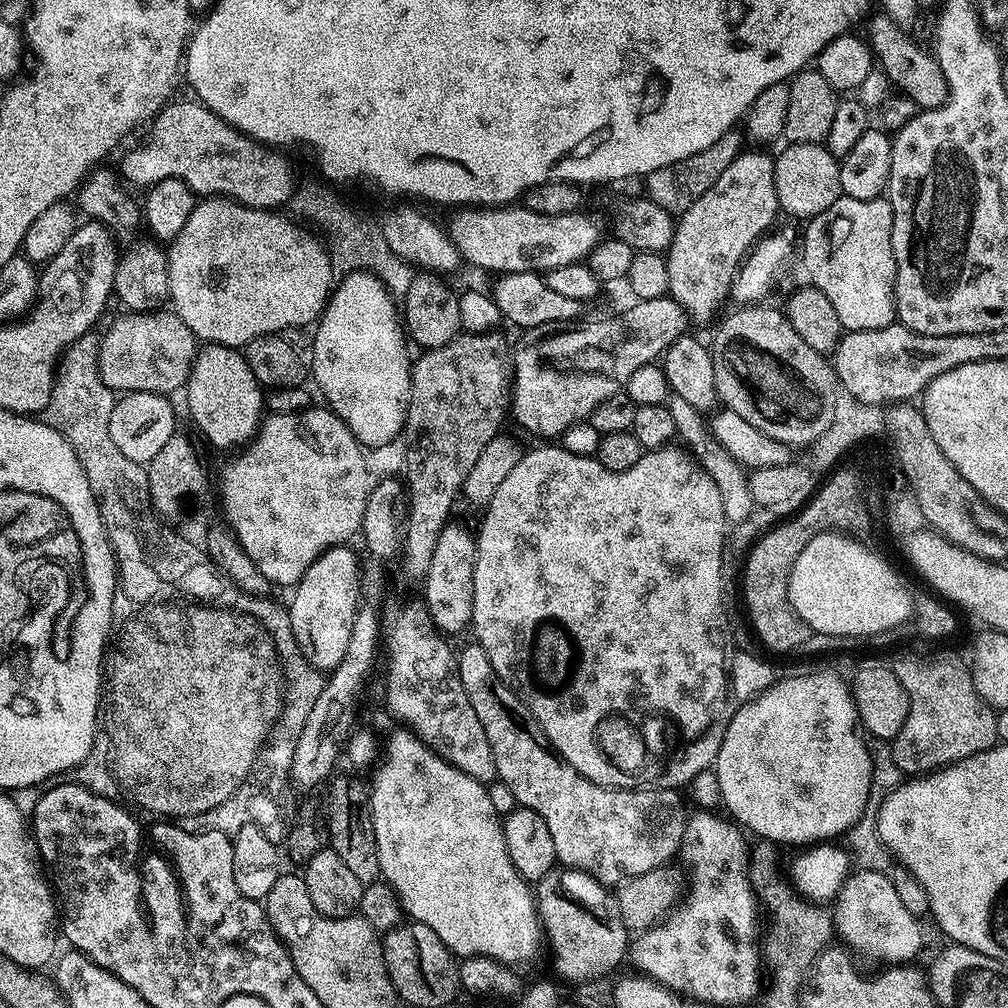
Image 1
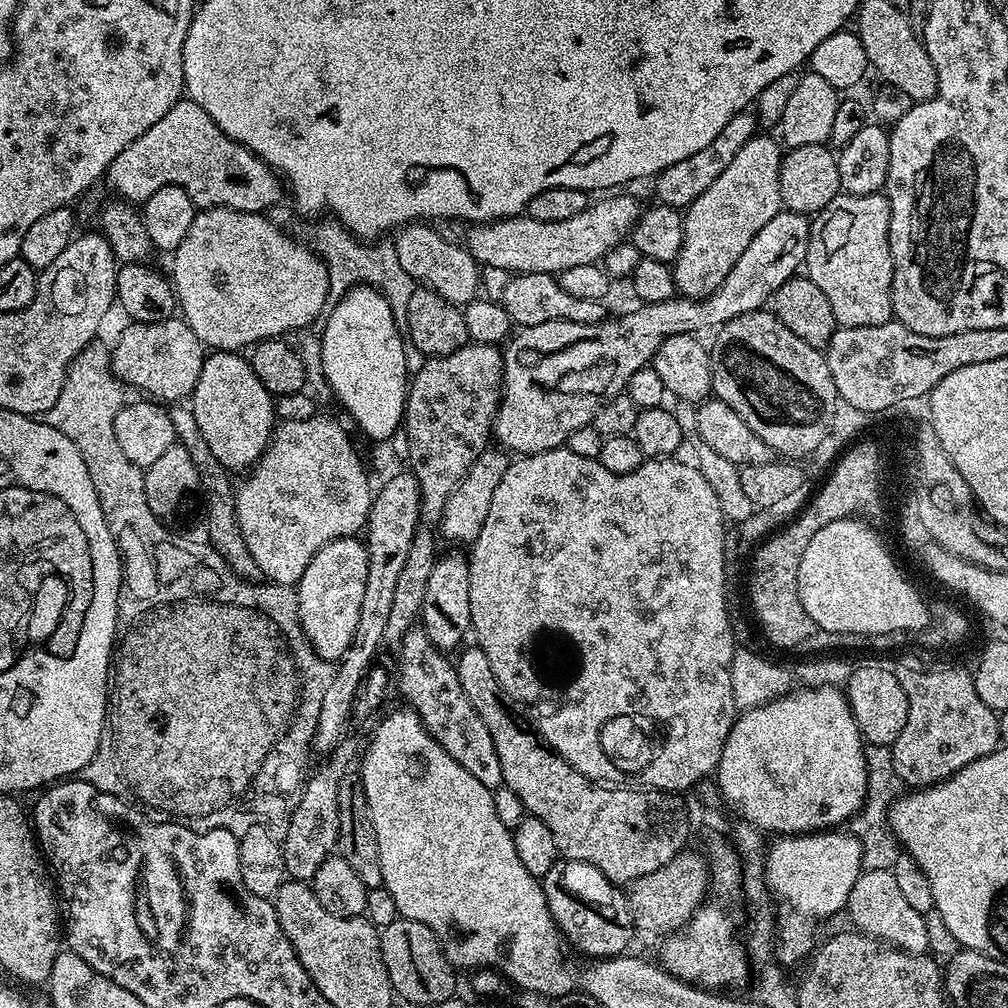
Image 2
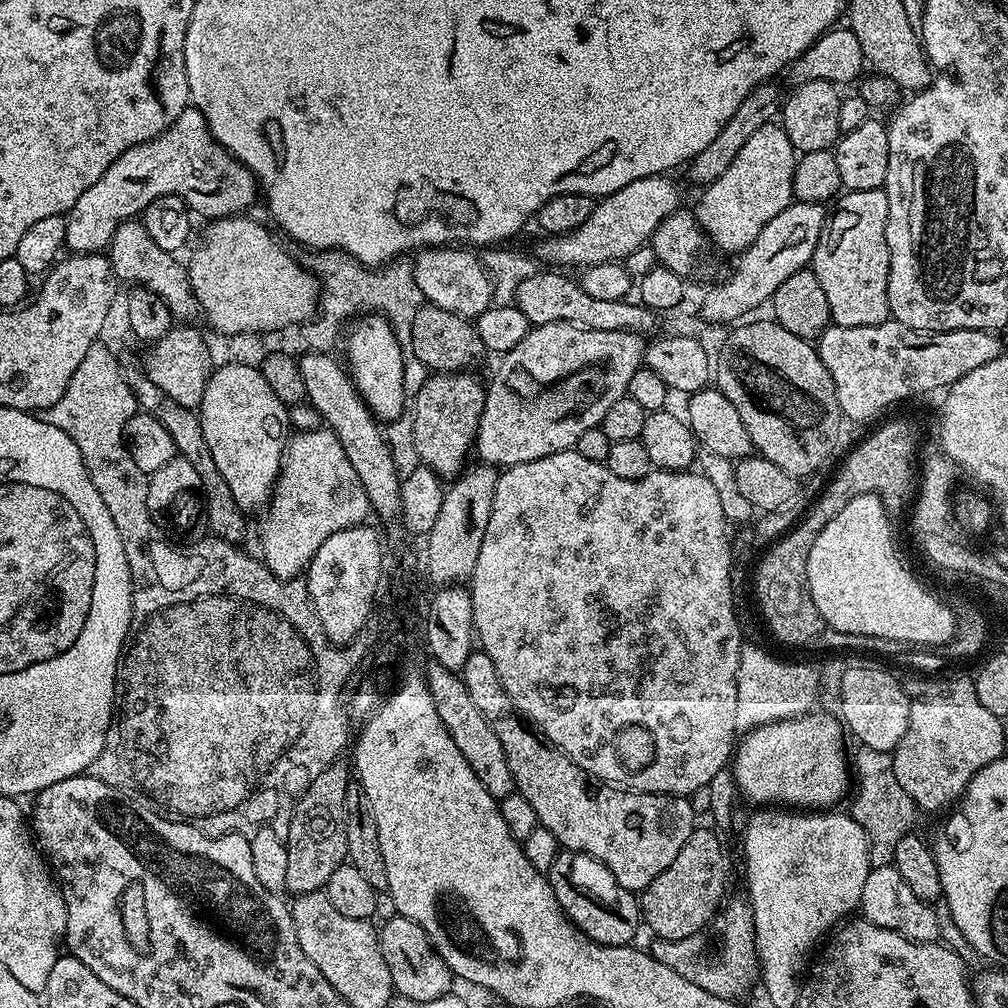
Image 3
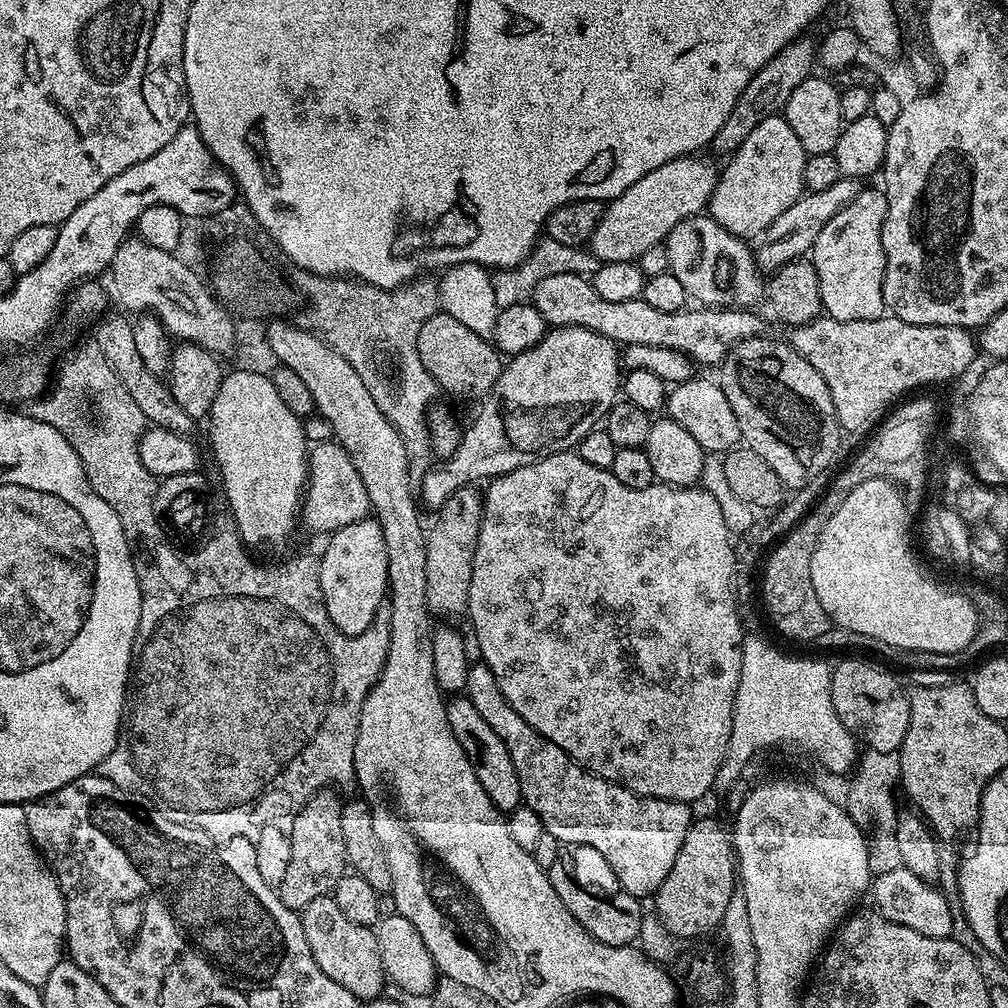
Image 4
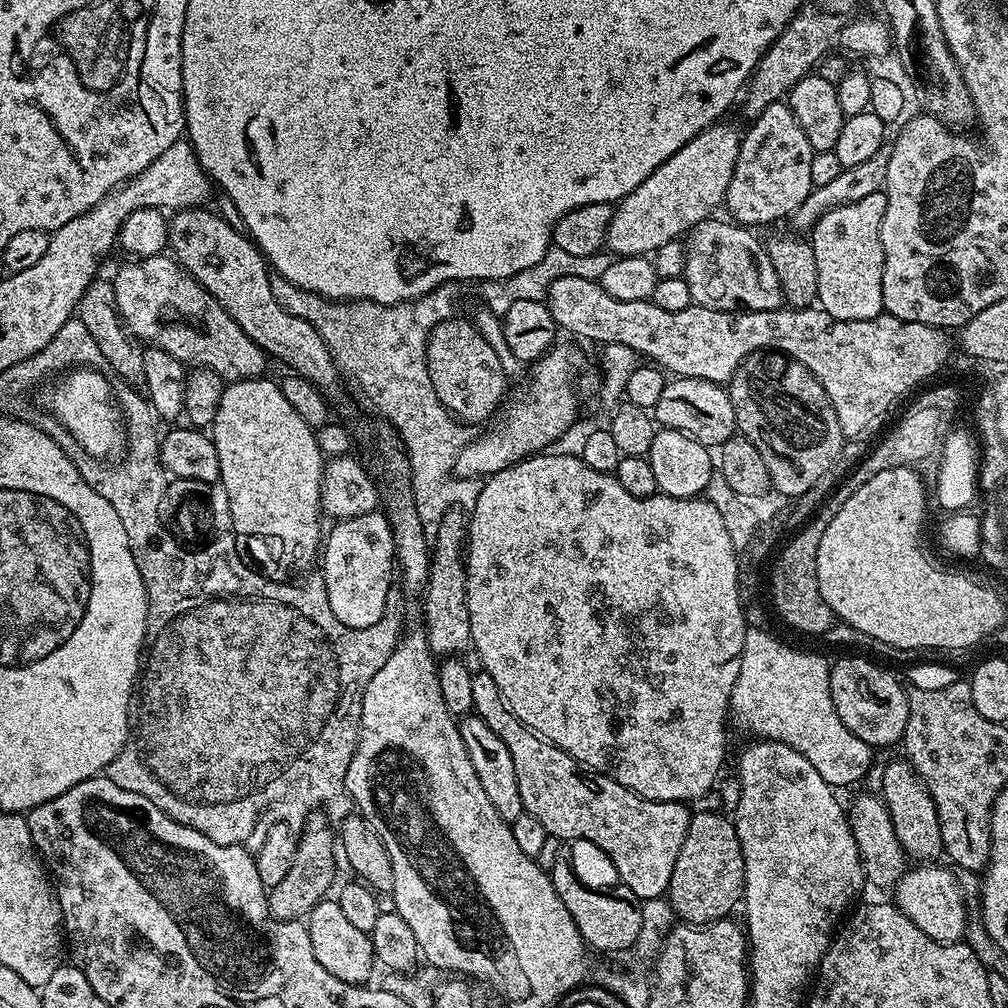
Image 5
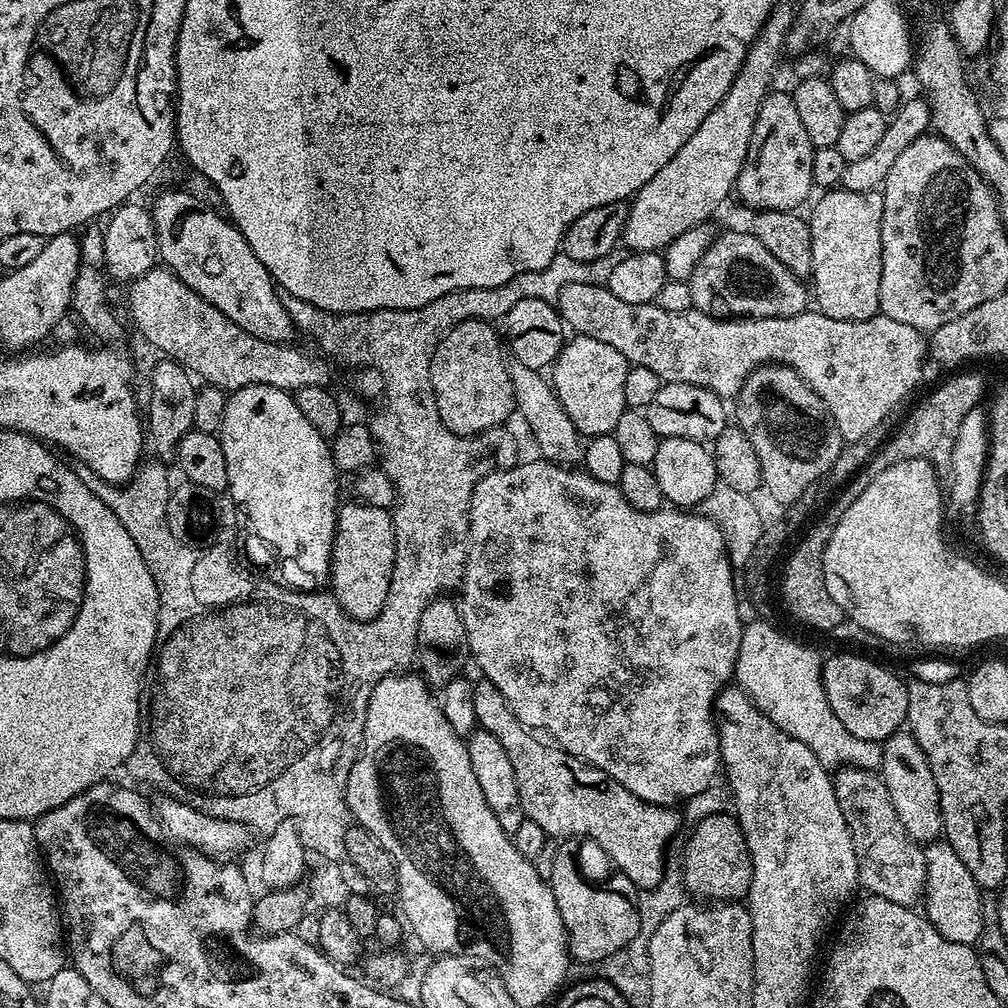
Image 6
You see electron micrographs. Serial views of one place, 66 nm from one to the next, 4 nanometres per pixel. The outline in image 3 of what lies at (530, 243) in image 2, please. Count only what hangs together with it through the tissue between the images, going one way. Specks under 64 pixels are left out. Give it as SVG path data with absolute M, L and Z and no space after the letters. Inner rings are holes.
M668 174L638 178L622 186L622 190L597 199L592 205L590 218L586 218L582 226L561 236L545 235L544 241L537 246L535 255L548 263L545 265L559 266L564 270L583 270L602 262L627 261L634 250L651 241L654 230L661 222L681 207L680 188L672 178Z

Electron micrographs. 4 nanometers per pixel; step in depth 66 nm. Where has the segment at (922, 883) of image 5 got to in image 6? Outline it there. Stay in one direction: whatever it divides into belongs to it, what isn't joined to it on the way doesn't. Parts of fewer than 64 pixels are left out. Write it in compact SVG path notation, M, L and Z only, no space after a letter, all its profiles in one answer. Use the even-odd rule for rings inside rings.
M947 842L927 845L926 855L928 881L924 883L922 908L928 921L936 927L938 934L942 934L942 938L950 938L950 942L975 945L976 939L984 932L984 904L980 901L982 889L974 882L974 878L970 878L970 870L966 870L962 858L954 854Z

